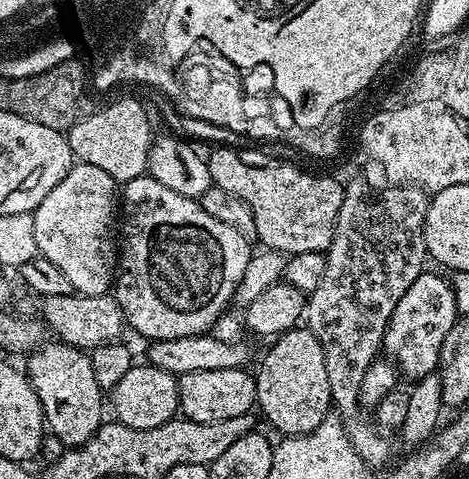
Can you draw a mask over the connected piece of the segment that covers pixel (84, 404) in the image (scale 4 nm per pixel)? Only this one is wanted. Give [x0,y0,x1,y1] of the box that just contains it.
[24,341,104,449]

